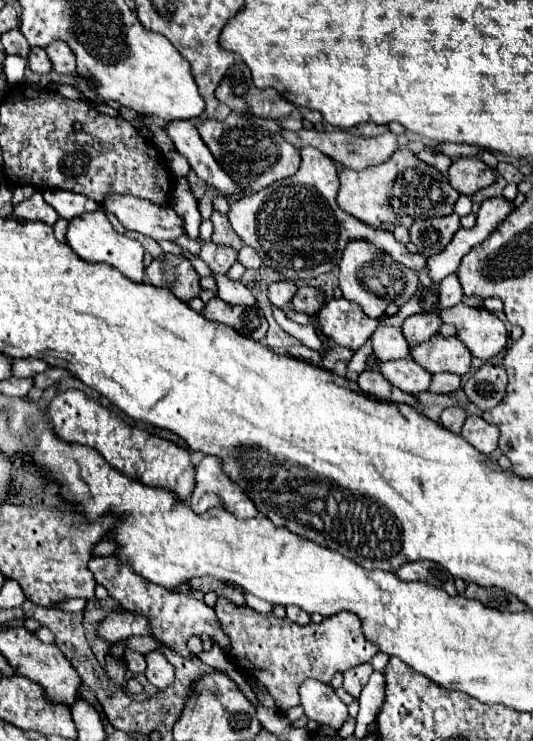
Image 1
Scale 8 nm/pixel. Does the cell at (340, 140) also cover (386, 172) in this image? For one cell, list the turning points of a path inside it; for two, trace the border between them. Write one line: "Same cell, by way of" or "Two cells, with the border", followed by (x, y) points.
Two cells, with the border (341, 167), (361, 170), (365, 169), (365, 167), (381, 164), (389, 159), (399, 147)

